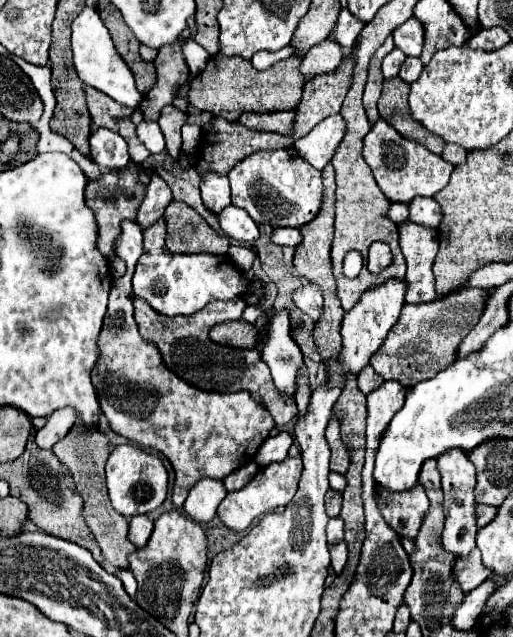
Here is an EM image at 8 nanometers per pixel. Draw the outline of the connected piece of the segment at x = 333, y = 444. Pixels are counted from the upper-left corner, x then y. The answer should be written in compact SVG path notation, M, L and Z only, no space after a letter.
M332 419L328 423L328 445L332 451L330 471L344 475L348 471L348 465L350 465L350 453L348 453L348 447L344 445L344 441L340 437L340 421L338 419Z

